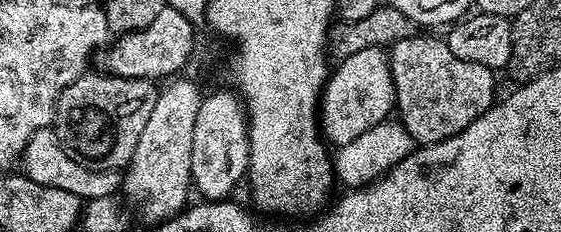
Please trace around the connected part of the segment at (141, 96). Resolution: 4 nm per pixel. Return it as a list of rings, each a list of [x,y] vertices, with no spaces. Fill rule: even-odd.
[[[87,71],[80,79],[76,79],[60,95],[54,112],[53,130],[60,139],[60,147],[76,159],[76,163],[84,163],[84,167],[96,171],[116,169],[125,170],[136,151],[136,143],[140,143],[140,134],[152,115],[152,107],[156,107],[159,86],[154,81],[144,79],[128,79],[127,77],[111,77],[105,71]]]

